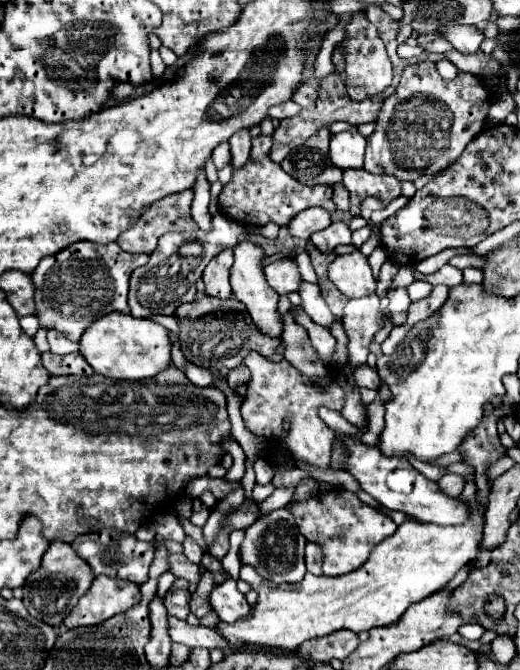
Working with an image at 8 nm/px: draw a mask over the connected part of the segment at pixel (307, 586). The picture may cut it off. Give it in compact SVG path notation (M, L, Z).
M465 483L459 499L467 503L467 523L441 527L419 523L417 519L405 519L391 537L383 539L371 551L365 565L347 575L315 577L307 573L301 583L275 585L261 579L253 567L243 565L241 579L257 591L257 603L251 607L251 615L235 623L215 623L219 635L229 641L229 649L223 653L235 653L241 647L253 645L269 651L295 651L303 641L323 637L339 629L361 633L373 627L397 623L409 605L441 591L455 577L455 573L471 563L479 553L485 513L477 499L475 483Z

